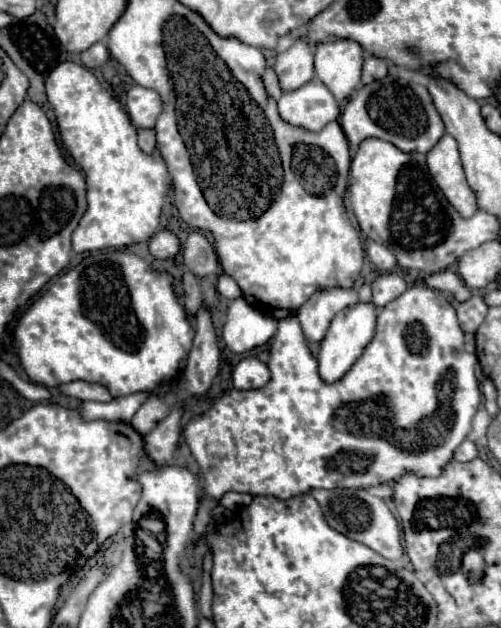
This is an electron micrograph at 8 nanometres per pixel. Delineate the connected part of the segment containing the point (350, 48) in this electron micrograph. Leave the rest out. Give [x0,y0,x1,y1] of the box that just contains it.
[315,40,363,102]

